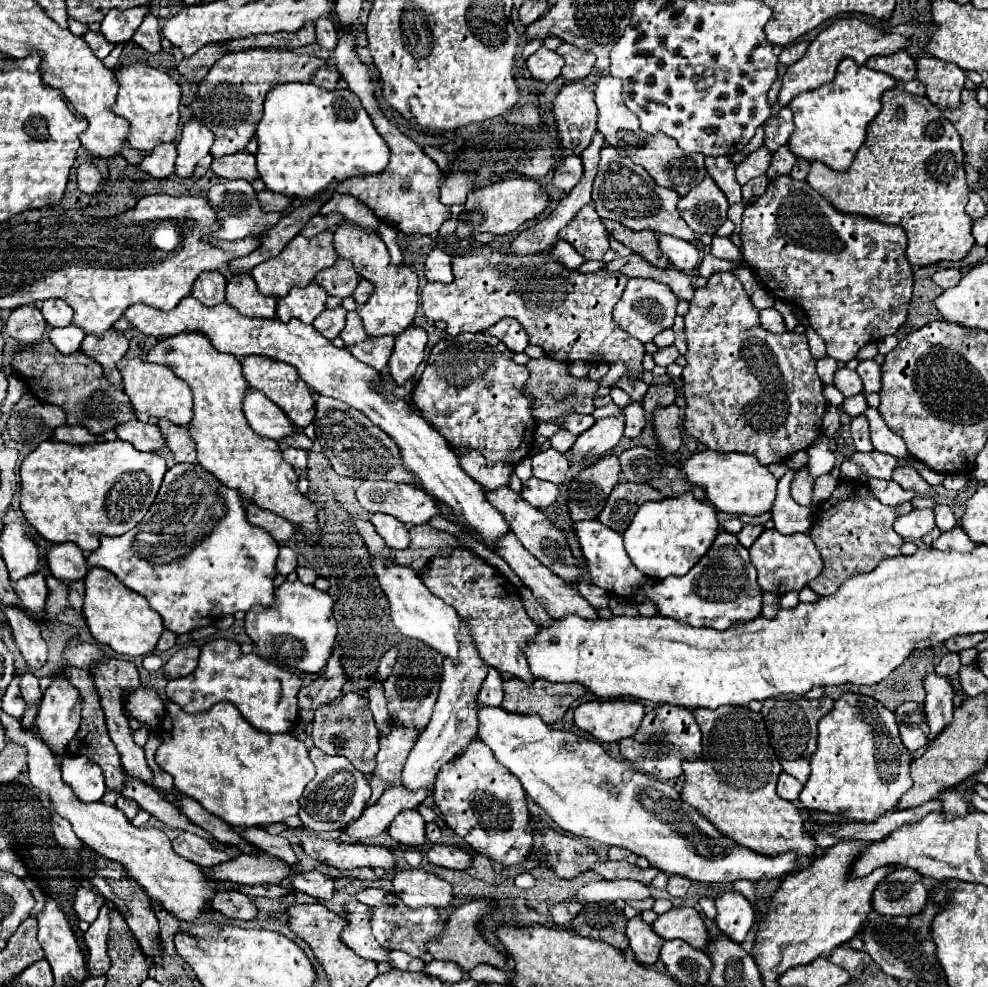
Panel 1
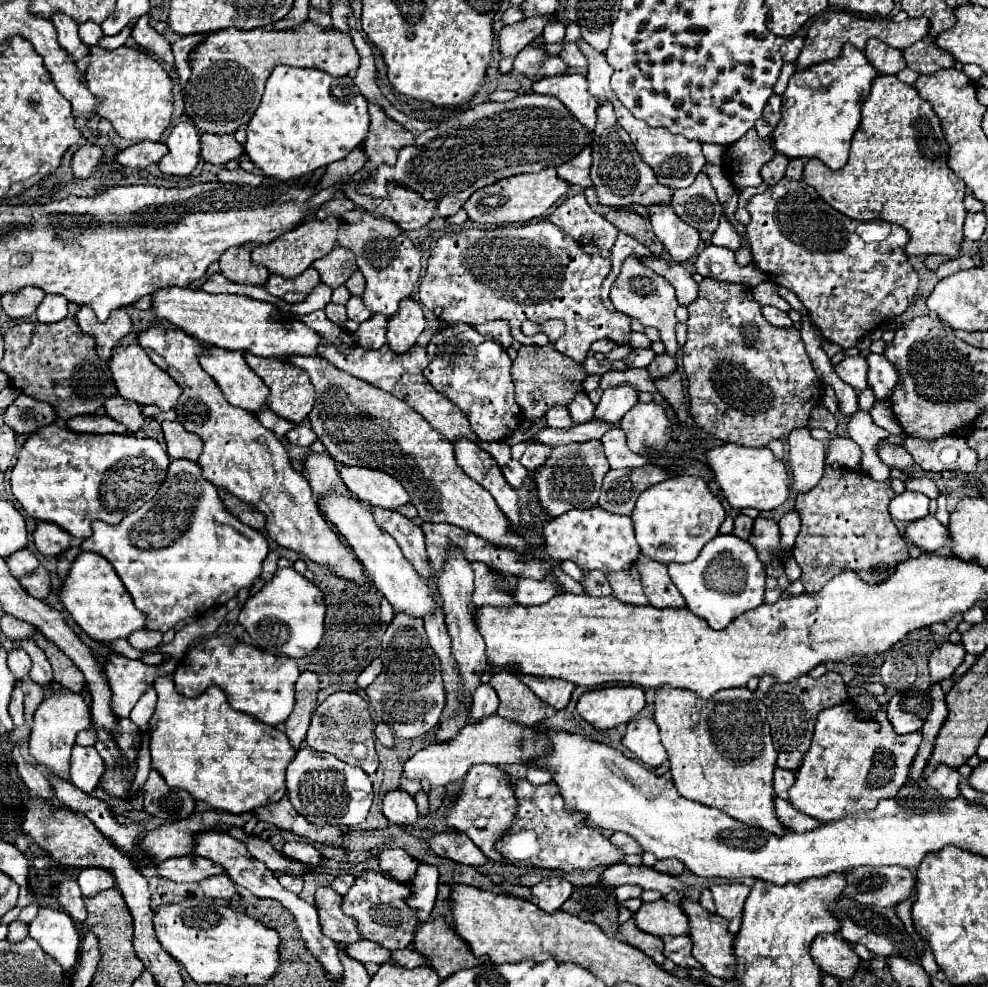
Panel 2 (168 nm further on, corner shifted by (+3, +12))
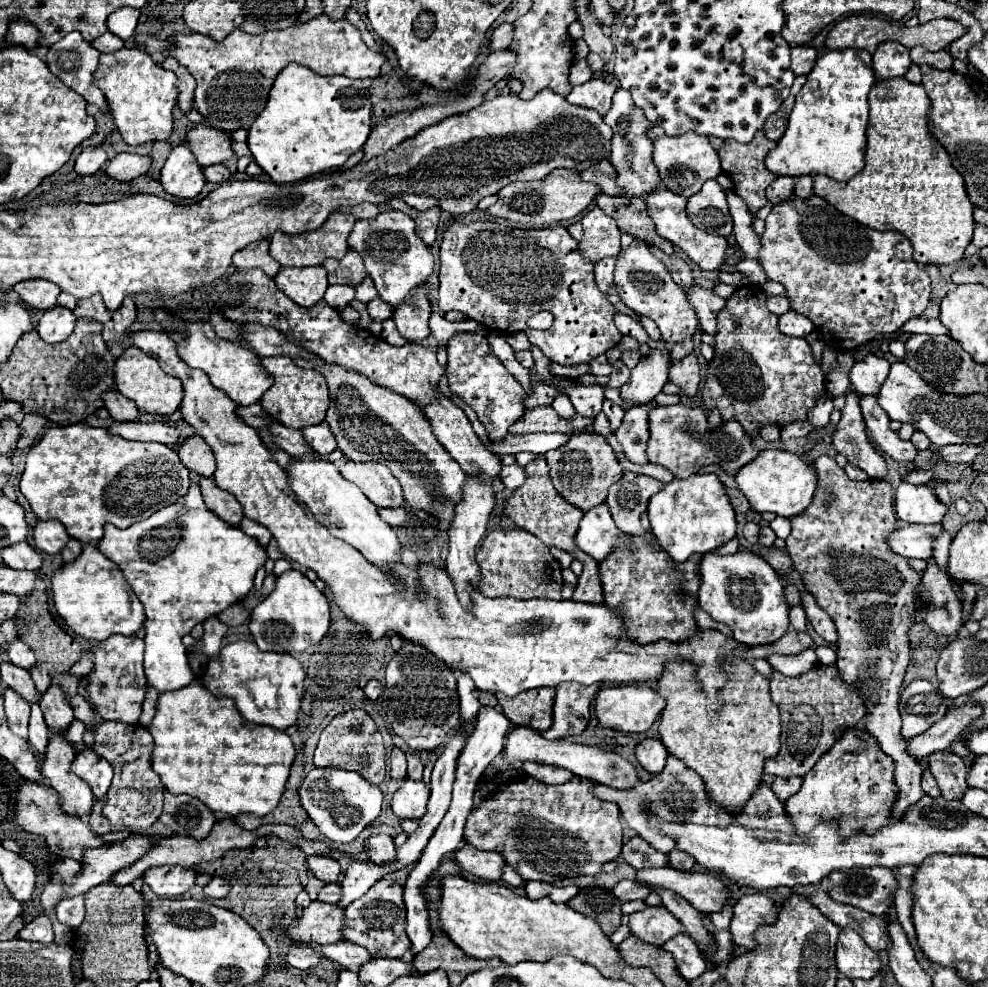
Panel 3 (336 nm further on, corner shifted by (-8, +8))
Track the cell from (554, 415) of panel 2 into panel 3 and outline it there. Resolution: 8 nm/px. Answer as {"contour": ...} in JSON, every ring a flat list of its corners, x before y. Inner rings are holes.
{"contour":[[566,395,558,397,558,399,552,403,552,409,554,409,562,419,572,419,572,417,576,415,576,411,574,411,574,407,572,407,572,403,570,403,570,399,568,399]]}

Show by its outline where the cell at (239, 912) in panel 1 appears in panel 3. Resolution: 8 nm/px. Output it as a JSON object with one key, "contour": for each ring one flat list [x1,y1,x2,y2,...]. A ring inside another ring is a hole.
{"contour":[[212,877,212,881,204,887,204,893,208,897,216,897,216,899,218,897,226,897,228,891,230,891,230,883,224,877]]}

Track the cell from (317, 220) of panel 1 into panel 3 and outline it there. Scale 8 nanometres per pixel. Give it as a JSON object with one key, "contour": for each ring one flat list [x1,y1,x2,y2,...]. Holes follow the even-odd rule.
{"contour":[[372,203,354,205,354,207,350,207,348,211,350,211,356,219,374,219,374,217,380,213,380,209,378,209,376,205,372,205]]}

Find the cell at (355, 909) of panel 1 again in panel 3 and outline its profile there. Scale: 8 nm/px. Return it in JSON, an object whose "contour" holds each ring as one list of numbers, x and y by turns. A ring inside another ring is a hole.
{"contour":[[312,901,290,925,290,937,298,943,330,945,344,939,344,909,336,903]]}

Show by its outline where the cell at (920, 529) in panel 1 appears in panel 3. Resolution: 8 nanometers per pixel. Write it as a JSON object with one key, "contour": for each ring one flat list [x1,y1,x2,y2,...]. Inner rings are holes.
{"contour":[[900,483,900,487,896,489,896,515,898,519,906,521,906,523,940,523,944,513,946,513,946,505,938,501,936,493,926,487,926,485,910,485,910,483]]}

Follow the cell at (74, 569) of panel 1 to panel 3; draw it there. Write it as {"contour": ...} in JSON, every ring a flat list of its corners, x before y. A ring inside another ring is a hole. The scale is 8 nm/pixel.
{"contour":[[38,521,34,527,34,541,40,551,56,555,66,547,70,537,60,521]]}

